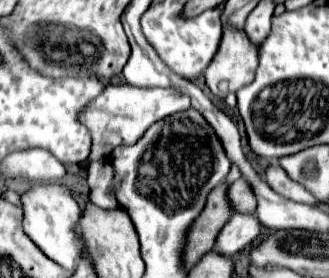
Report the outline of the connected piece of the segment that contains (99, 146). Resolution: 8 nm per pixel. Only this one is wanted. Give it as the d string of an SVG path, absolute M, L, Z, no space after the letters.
M108 85L80 115L82 123L92 133L92 153L90 161L106 159L114 147L136 143L146 129L178 111L190 109L190 97L180 95L176 89L162 87L132 87L132 85Z

